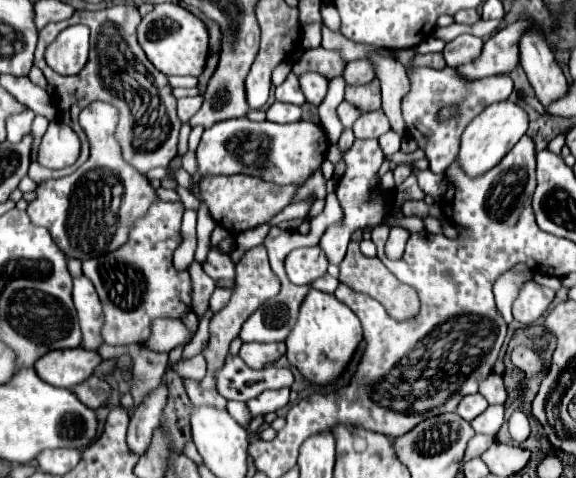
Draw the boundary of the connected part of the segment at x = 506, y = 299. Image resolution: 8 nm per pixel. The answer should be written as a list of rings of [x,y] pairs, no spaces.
[[[506,271],[502,273],[496,283],[494,283],[494,297],[496,297],[496,307],[498,311],[502,313],[502,317],[510,323],[512,321],[512,303],[514,299],[518,297],[520,289],[524,283],[528,283],[532,279],[532,271],[522,271],[522,273],[516,273],[516,271]]]

